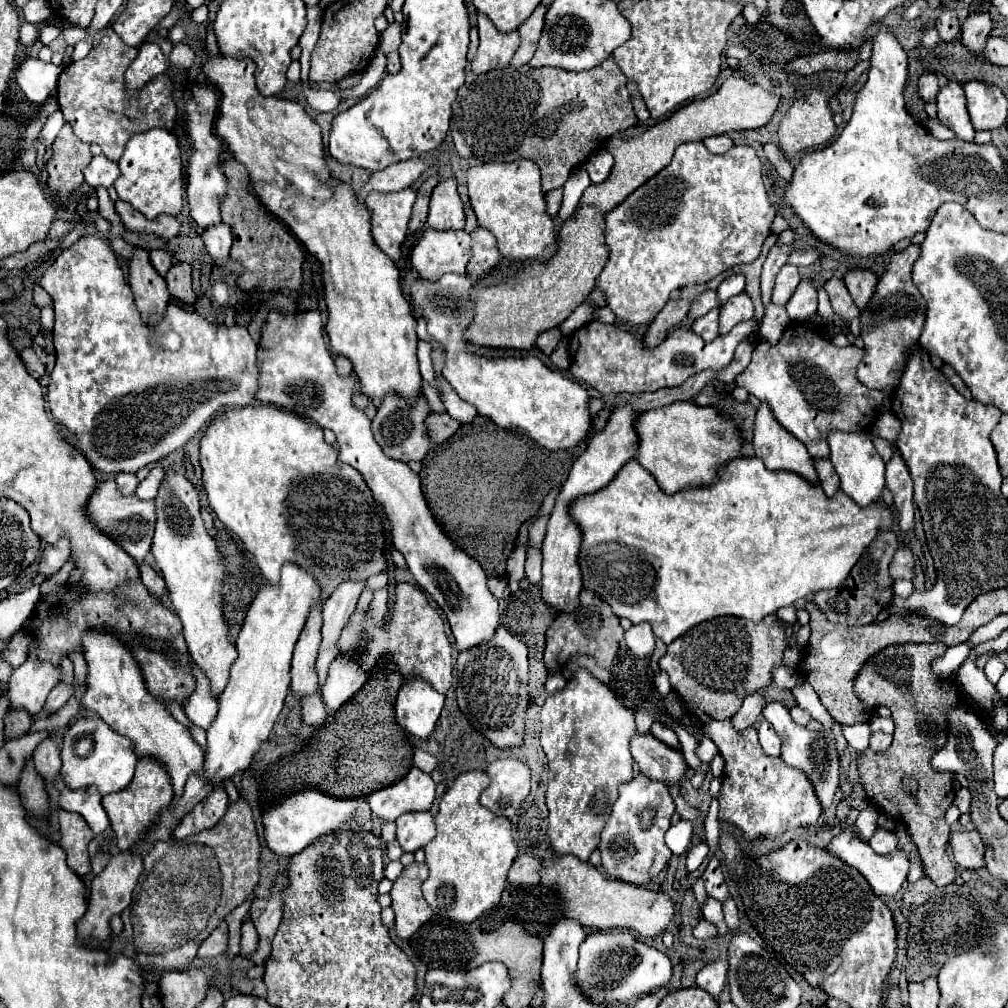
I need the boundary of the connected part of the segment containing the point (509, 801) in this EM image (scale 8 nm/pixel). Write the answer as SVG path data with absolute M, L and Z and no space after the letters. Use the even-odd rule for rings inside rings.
M504 758L488 764L488 788L482 792L482 806L496 814L512 818L530 792L530 770L516 758Z

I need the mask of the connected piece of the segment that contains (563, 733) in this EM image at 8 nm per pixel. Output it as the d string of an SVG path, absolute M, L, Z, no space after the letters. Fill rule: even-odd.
M578 670L572 680L568 680L562 692L548 696L540 710L542 718L542 748L548 758L548 790L546 790L546 804L550 810L548 816L548 836L550 846L556 856L562 854L576 854L580 860L588 860L590 854L598 848L600 832L610 818L612 804L618 798L618 786L622 782L632 780L632 756L628 742L632 734L636 734L634 714L612 694L612 690L596 680L588 670Z

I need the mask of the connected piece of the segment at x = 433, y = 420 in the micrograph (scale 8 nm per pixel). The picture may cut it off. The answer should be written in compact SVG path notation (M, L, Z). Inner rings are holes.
M430 412L430 416L426 418L426 426L428 426L432 442L440 444L440 442L446 442L458 430L460 424L448 412L442 412L442 414Z

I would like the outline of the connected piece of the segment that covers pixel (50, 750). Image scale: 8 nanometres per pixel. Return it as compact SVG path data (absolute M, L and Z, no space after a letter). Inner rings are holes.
M52 738L42 740L36 746L36 752L32 754L32 758L34 758L36 770L40 772L40 776L46 778L46 782L54 782L54 778L60 772L60 766L62 766L58 744Z

